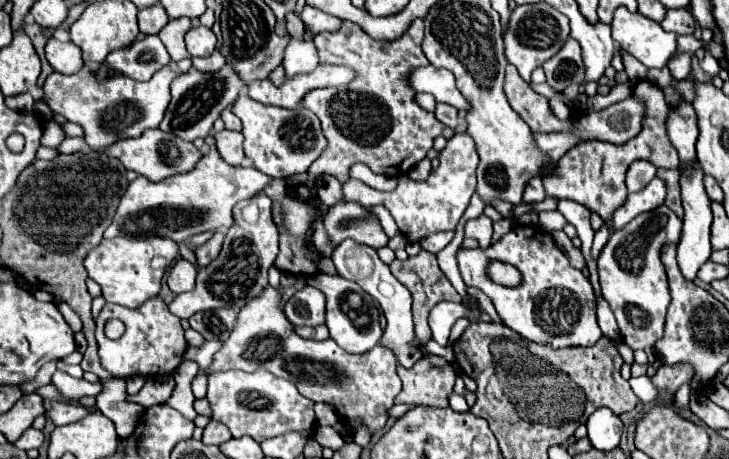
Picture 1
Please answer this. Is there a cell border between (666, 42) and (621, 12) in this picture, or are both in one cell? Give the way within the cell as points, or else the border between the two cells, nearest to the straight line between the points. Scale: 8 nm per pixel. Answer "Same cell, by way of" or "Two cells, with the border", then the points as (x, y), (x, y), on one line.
Same cell, by way of (649, 44)

